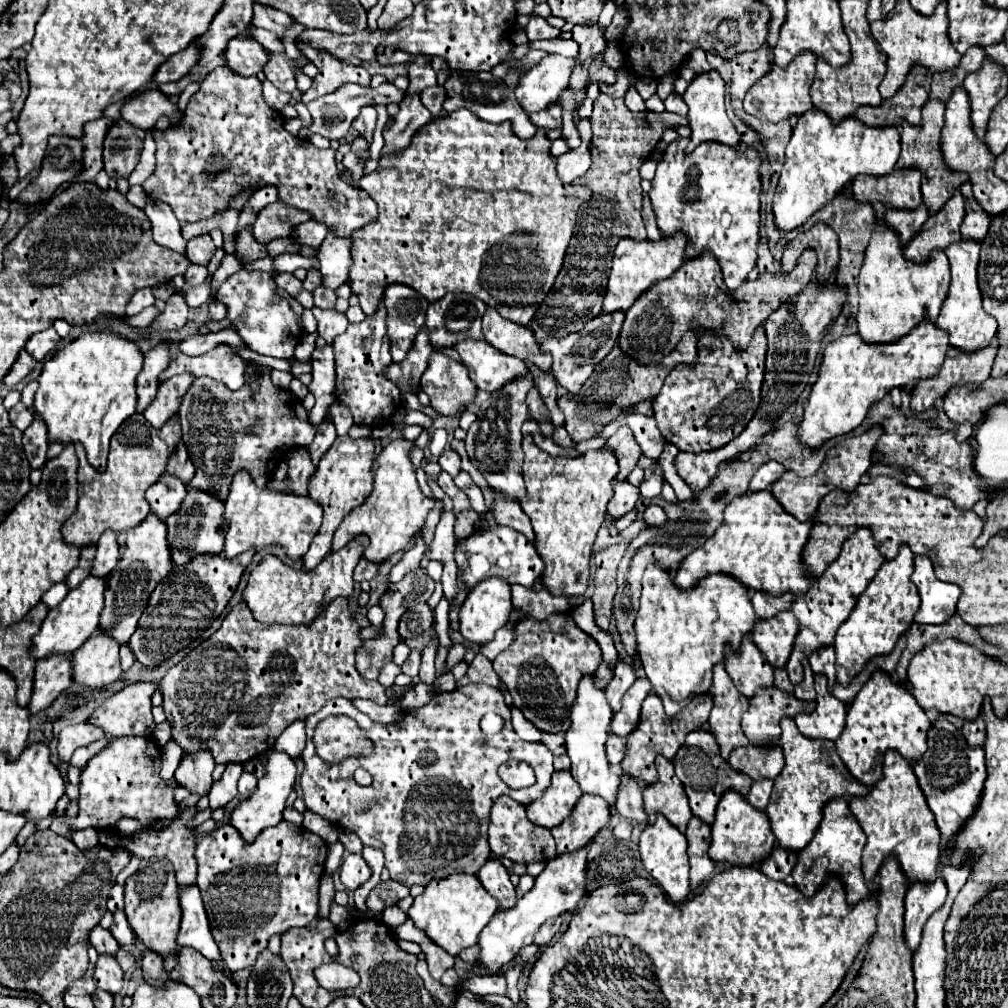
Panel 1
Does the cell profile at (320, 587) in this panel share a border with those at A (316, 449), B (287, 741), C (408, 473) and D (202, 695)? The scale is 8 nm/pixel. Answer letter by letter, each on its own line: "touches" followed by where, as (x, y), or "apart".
A: apart
B: apart
C: touches (351, 541)
D: touches (290, 624)

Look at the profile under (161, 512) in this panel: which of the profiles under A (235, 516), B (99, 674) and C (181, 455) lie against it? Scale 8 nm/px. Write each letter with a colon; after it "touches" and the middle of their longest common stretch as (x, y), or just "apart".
A: apart
B: apart
C: touches (177, 478)

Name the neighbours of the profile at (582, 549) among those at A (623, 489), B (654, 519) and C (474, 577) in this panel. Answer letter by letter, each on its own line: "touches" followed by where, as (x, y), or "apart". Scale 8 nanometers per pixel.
A: touches (609, 499)
B: apart
C: touches (539, 556)

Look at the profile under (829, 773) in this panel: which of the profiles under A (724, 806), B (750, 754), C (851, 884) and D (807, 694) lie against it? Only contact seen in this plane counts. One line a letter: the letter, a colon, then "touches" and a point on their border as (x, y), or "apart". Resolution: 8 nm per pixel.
A: touches (771, 829)
B: touches (784, 761)
C: touches (821, 820)
D: apart

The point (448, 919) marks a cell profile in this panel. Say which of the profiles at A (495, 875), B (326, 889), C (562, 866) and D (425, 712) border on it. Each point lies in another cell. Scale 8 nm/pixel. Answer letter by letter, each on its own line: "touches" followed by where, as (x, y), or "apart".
A: touches (487, 892)
B: apart
C: touches (485, 927)
D: touches (449, 875)

